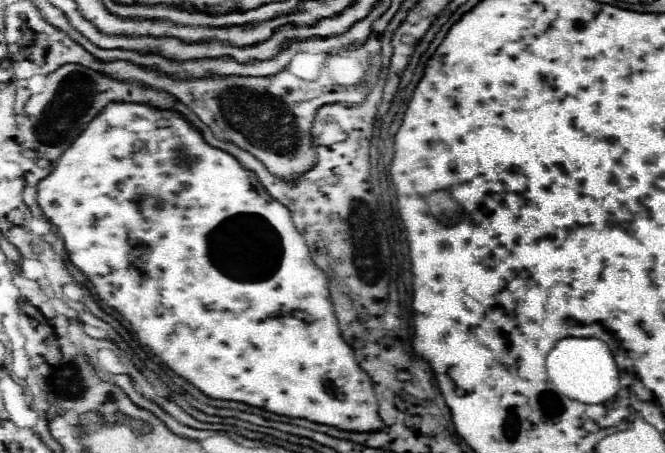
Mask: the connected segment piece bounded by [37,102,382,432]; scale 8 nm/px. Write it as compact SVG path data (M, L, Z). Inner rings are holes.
M108 104L74 140L74 144L60 156L54 172L38 183L37 202L44 216L58 228L70 262L92 282L100 300L120 312L132 324L132 330L138 334L140 343L146 346L158 361L178 376L186 378L206 396L244 402L280 416L306 418L310 422L326 424L348 432L376 432L378 428L382 428L374 384L370 376L358 366L354 350L340 336L338 320L334 316L332 302L328 300L330 292L326 274L314 264L306 240L294 228L290 210L276 202L272 196L268 196L266 190L258 184L254 172L246 170L234 156L208 146L202 140L200 132L190 126L180 114L156 110L146 104ZM292 312L306 312L312 316L312 320L306 322L294 318L290 316Z

